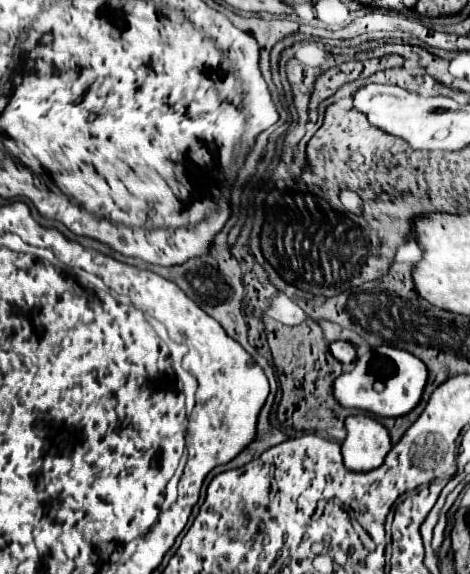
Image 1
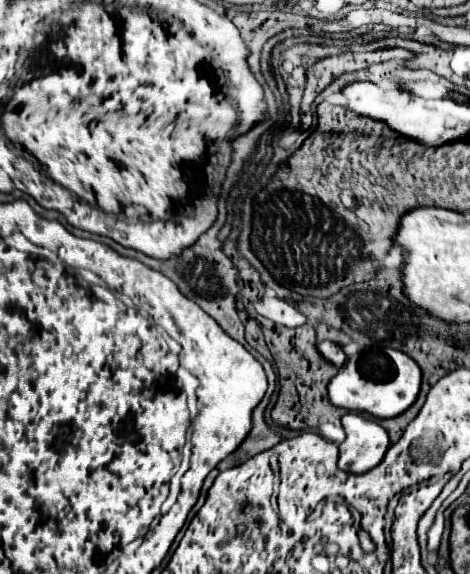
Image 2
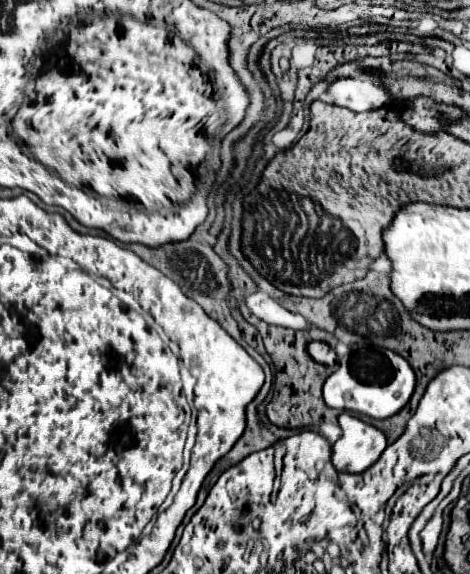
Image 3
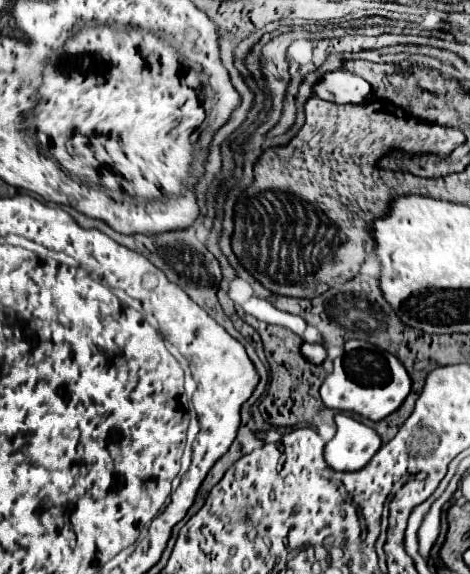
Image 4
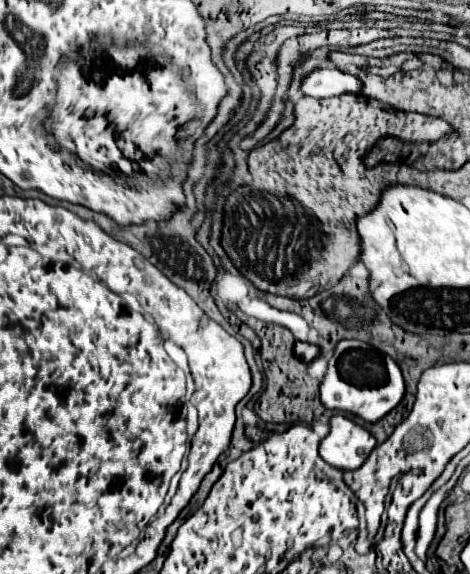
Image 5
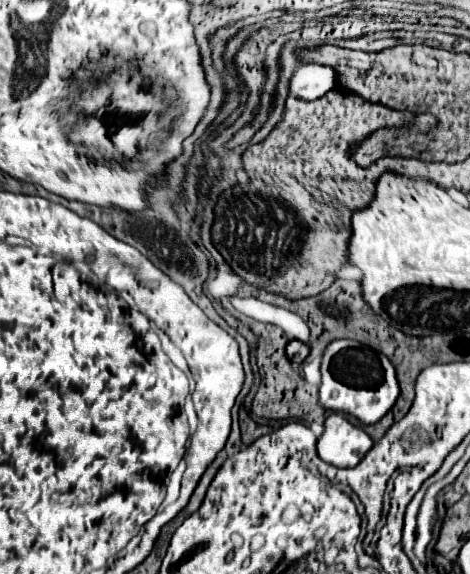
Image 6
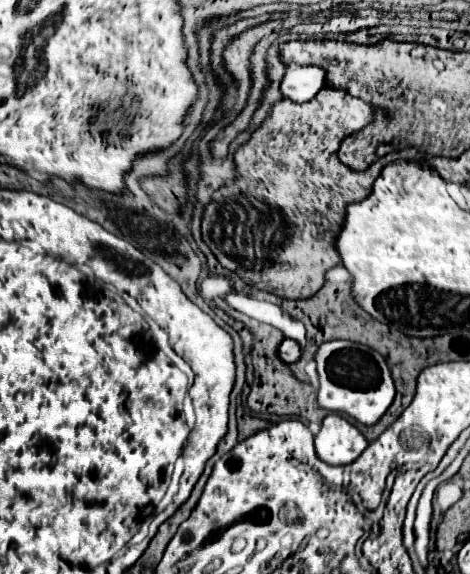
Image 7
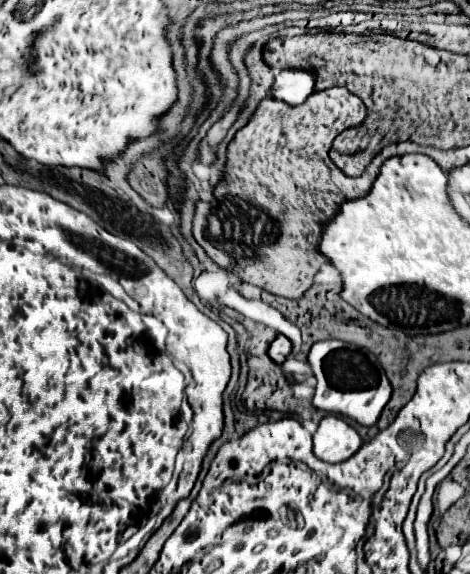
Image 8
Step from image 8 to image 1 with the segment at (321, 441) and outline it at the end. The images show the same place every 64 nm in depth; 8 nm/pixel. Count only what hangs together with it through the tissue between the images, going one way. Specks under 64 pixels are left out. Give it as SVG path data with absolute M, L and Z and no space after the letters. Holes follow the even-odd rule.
M358 414L346 418L348 436L342 442L342 456L348 470L368 472L378 468L390 452L388 430L372 416Z

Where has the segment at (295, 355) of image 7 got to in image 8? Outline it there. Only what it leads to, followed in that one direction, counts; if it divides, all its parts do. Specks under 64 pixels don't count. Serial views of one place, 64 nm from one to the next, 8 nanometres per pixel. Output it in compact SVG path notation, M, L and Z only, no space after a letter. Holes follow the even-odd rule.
M278 336L278 338L270 344L270 354L276 358L278 364L282 364L282 362L288 358L290 352L292 352L292 342L286 340L284 336Z

